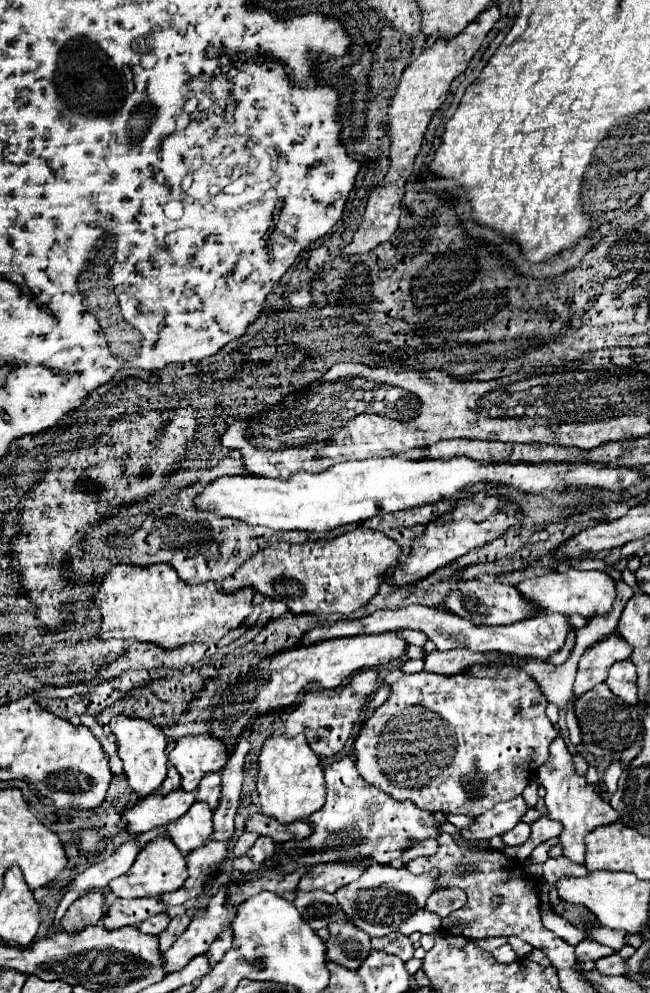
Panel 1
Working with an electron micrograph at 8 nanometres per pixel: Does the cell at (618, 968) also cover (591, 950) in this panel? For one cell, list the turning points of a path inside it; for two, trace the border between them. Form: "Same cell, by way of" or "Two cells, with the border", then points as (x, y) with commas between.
Two cells, with the border (596, 961), (611, 956), (615, 953)

